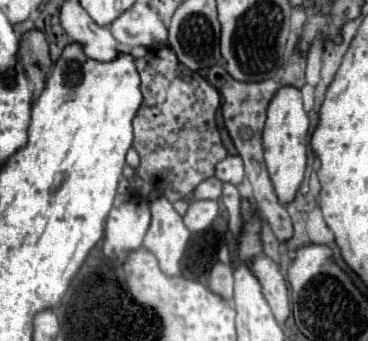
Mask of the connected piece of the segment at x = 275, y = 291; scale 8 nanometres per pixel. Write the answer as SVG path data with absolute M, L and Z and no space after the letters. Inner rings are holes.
M265 255L255 257L251 265L255 277L263 285L263 295L267 303L271 305L271 311L279 323L285 323L287 317L291 315L291 305L289 305L289 291L287 291L287 281L279 271L279 265L271 261Z

